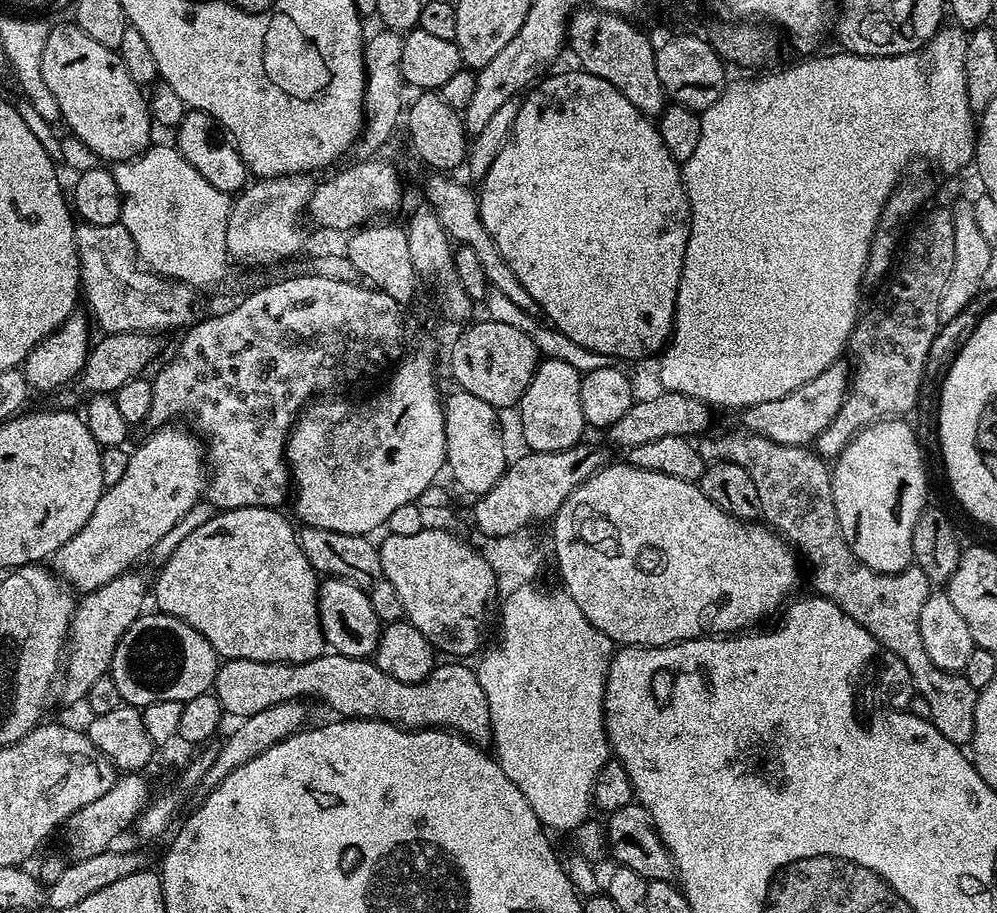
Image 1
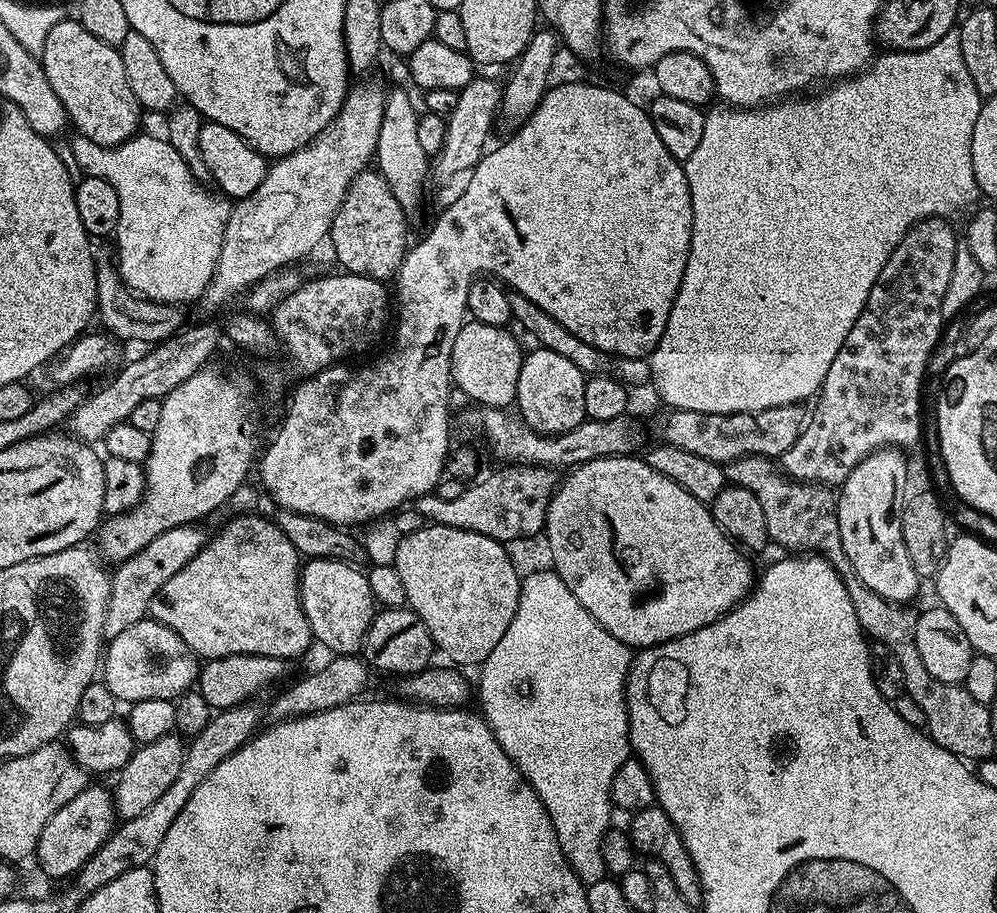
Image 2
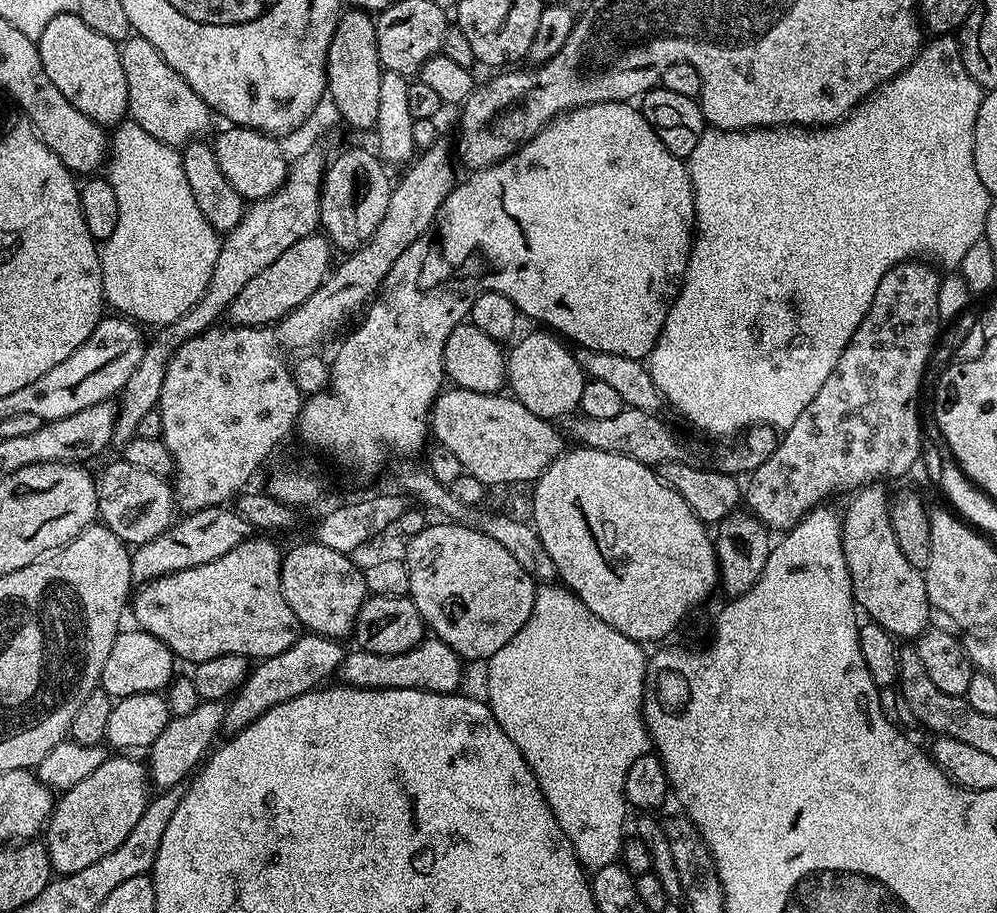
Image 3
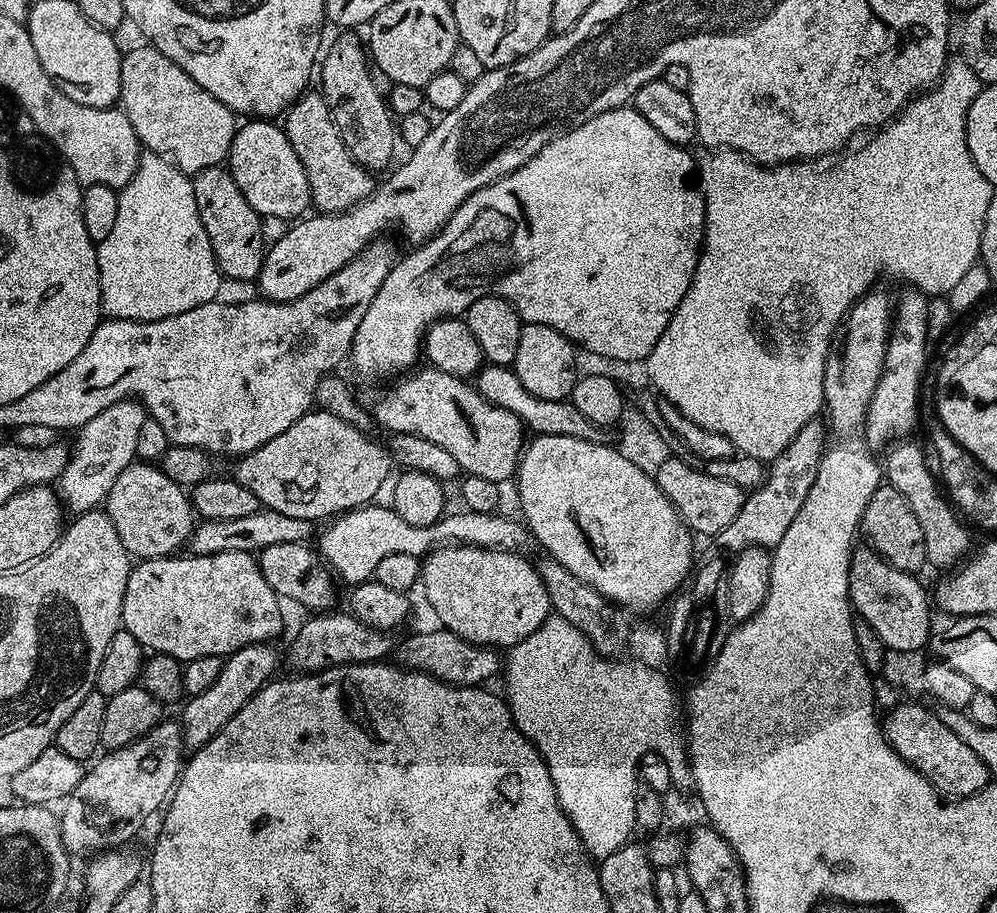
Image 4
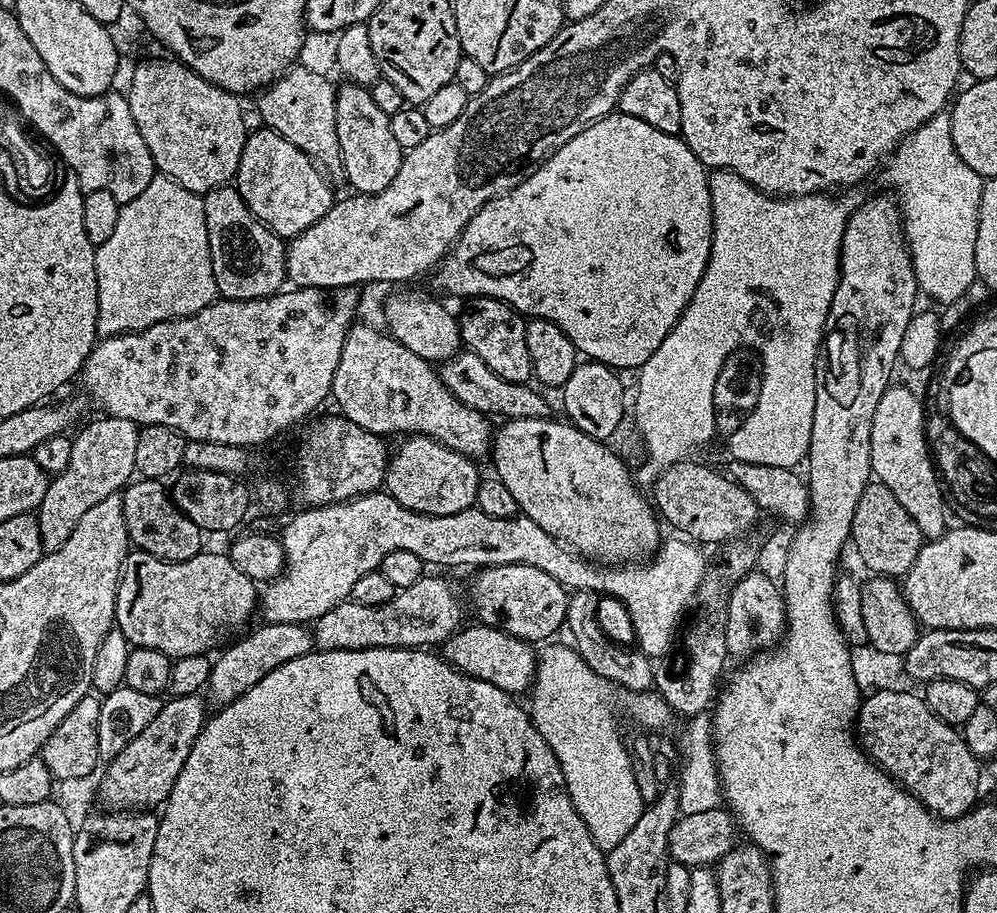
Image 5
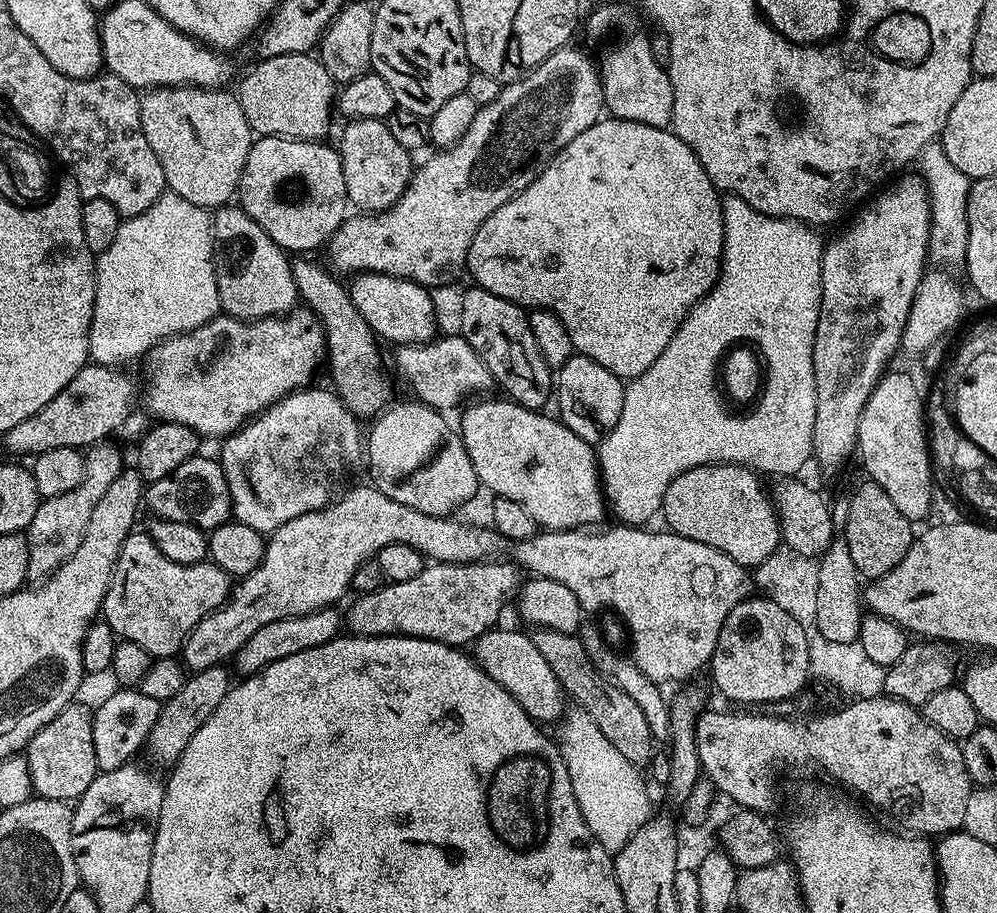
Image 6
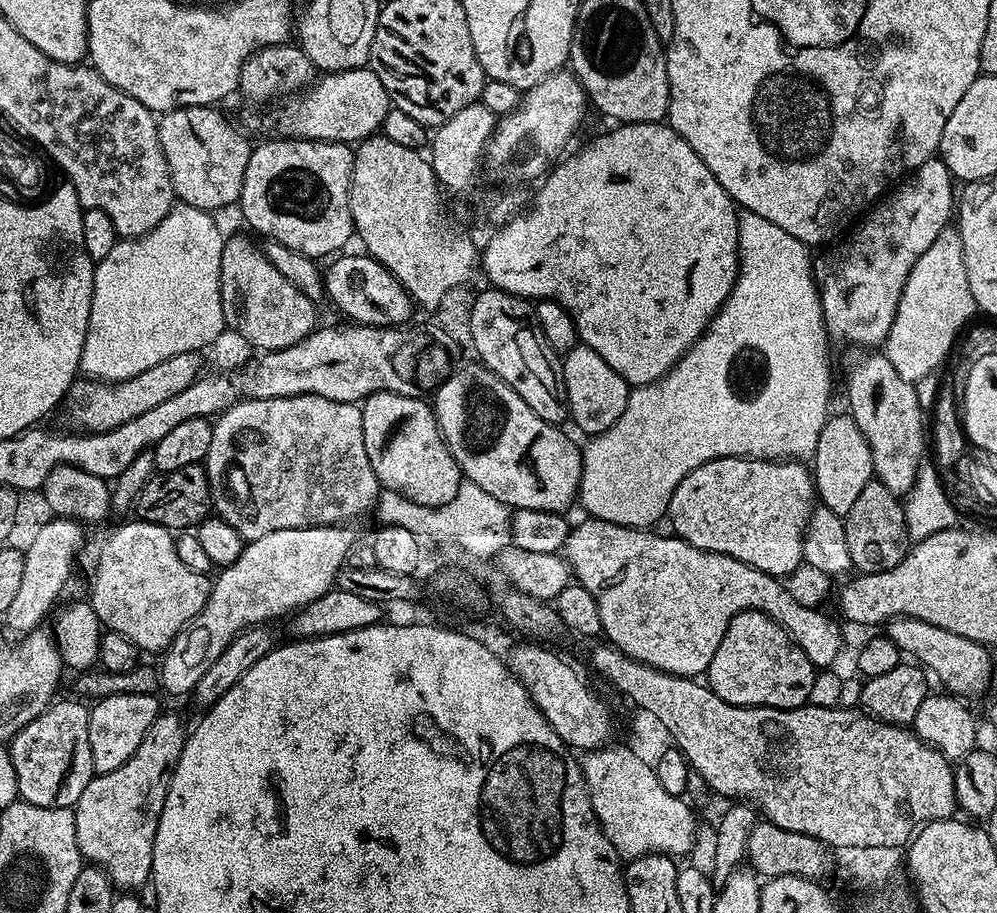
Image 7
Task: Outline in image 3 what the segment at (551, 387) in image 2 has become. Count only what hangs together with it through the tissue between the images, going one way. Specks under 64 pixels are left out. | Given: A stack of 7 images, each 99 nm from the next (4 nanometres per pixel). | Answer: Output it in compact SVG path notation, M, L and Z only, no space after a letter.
M548 330L536 331L540 332L532 332L524 337L521 335L511 345L513 348L507 349L508 379L506 384L511 395L515 396L518 402L522 402L522 406L526 406L530 414L538 414L538 418L543 420L560 422L579 409L586 375L573 349L559 335Z

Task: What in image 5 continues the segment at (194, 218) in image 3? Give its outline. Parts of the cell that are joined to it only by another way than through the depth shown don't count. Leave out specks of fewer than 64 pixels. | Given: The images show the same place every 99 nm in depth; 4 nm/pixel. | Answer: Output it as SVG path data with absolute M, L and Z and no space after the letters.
M157 174L128 204L121 204L114 234L96 245L96 277L98 278L97 333L101 337L123 332L141 332L163 320L189 316L217 299L214 270L210 258L210 242L206 234L203 195L186 190L172 176Z

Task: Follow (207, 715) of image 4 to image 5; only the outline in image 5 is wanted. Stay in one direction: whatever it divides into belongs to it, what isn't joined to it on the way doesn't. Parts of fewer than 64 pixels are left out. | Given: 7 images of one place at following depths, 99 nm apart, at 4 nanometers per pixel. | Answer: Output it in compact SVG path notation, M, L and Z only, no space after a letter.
M267 622L261 623L261 625L230 645L218 658L215 657L206 692L210 700L210 695L212 695L212 700L216 703L216 706L234 702L234 698L246 694L246 690L250 690L250 686L256 686L266 674L270 674L271 670L277 669L278 666L282 666L296 657L301 657L302 654L308 653L313 649L313 633L305 625Z

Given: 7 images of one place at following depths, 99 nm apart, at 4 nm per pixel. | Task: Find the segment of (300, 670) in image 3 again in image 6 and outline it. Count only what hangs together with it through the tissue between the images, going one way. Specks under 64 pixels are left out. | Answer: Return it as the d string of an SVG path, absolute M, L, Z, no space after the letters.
M481 558L472 562L432 562L418 572L417 577L402 583L387 583L376 592L363 593L350 608L349 628L361 636L412 636L442 641L452 647L463 647L475 642L479 636L493 627L500 616L504 603L515 597L521 583L521 569L515 563L503 564L500 560Z

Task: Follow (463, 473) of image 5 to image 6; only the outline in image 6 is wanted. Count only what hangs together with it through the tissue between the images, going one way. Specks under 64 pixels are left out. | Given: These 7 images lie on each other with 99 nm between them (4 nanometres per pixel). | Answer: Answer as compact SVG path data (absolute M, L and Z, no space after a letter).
M411 402L412 404L389 403L371 421L372 429L366 432L366 464L372 467L372 480L375 491L386 498L408 506L411 510L421 511L438 517L447 517L460 510L464 503L478 492L476 471L470 462L470 454L464 449L464 441L443 420L441 413L428 404Z

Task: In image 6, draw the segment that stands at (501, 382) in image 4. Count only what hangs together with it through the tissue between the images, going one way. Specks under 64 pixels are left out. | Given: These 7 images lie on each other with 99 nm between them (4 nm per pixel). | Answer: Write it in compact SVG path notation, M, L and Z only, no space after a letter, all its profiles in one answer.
M459 334L442 336L429 340L427 344L401 344L395 349L397 374L412 387L416 395L413 397L419 403L428 404L437 410L452 408L460 403L463 405L471 392L487 393L484 391L494 384L490 370L482 358L478 358L470 342L466 342Z

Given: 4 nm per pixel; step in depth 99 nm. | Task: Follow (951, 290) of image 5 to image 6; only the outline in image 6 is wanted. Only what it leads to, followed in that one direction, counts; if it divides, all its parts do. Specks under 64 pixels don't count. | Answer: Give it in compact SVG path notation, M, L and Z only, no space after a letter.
M933 142L918 157L919 171L928 185L928 197L932 199L932 233L928 239L931 259L940 264L964 264L968 245L968 190L970 181L950 158L946 158L943 147Z

